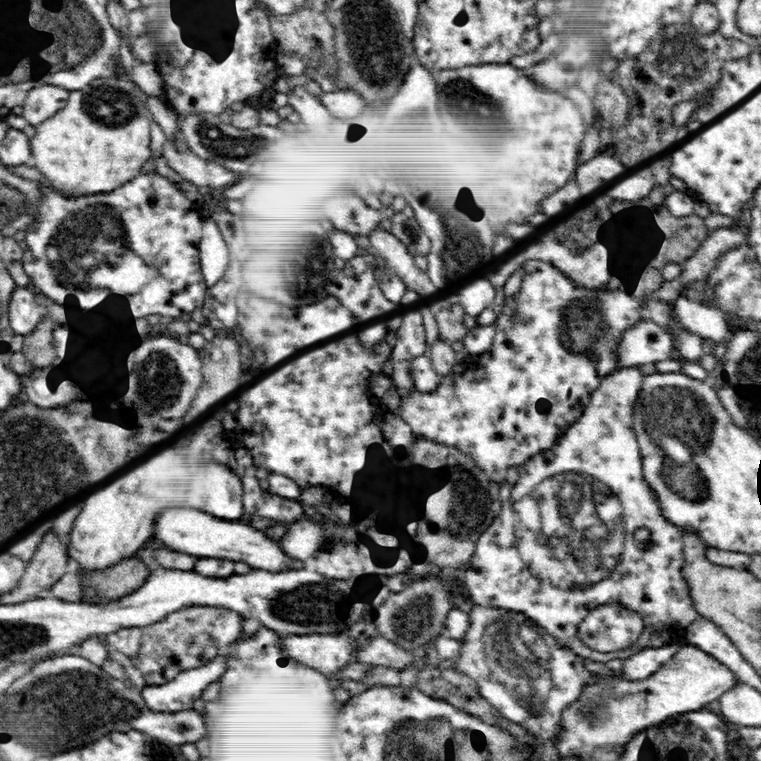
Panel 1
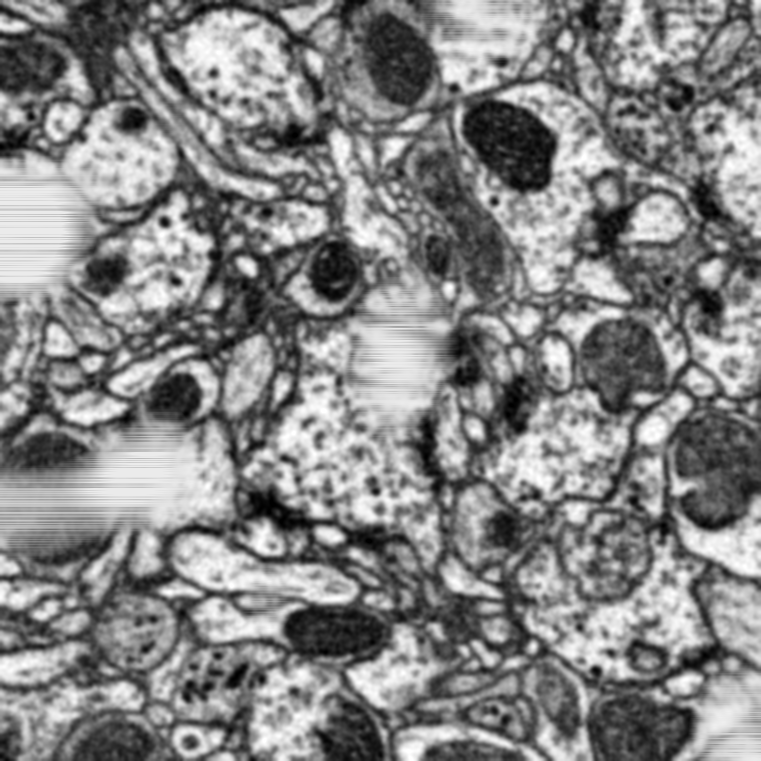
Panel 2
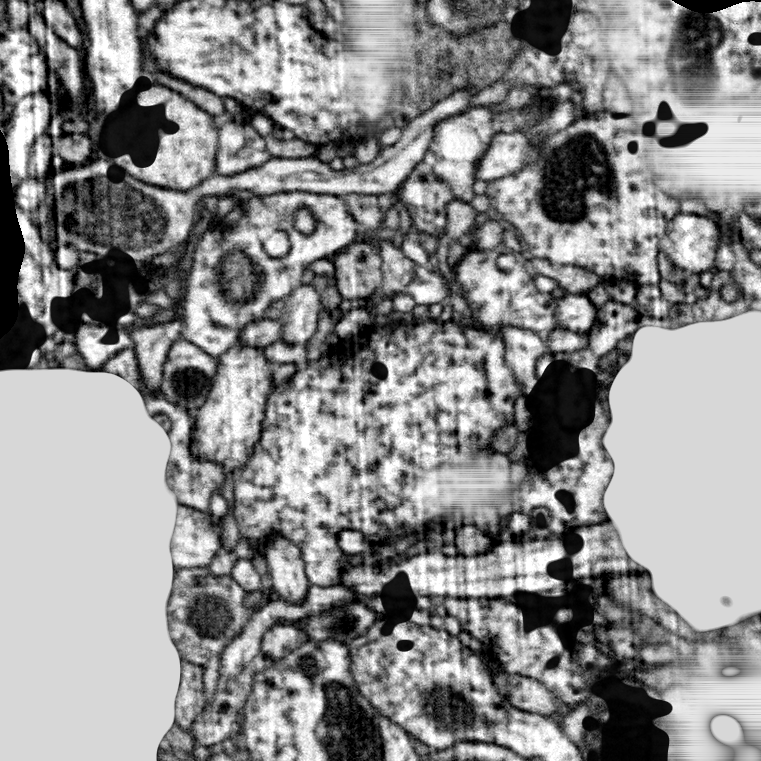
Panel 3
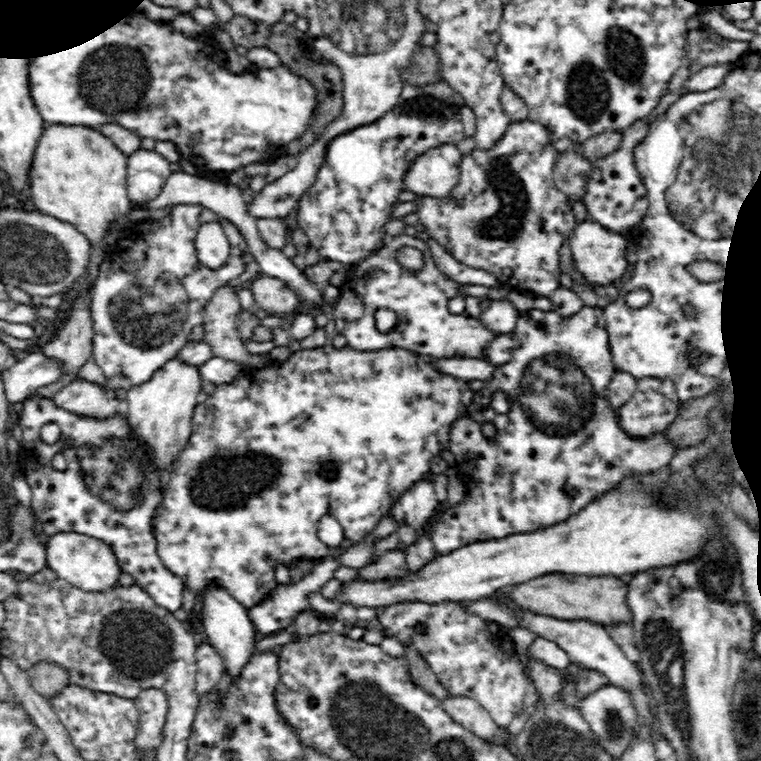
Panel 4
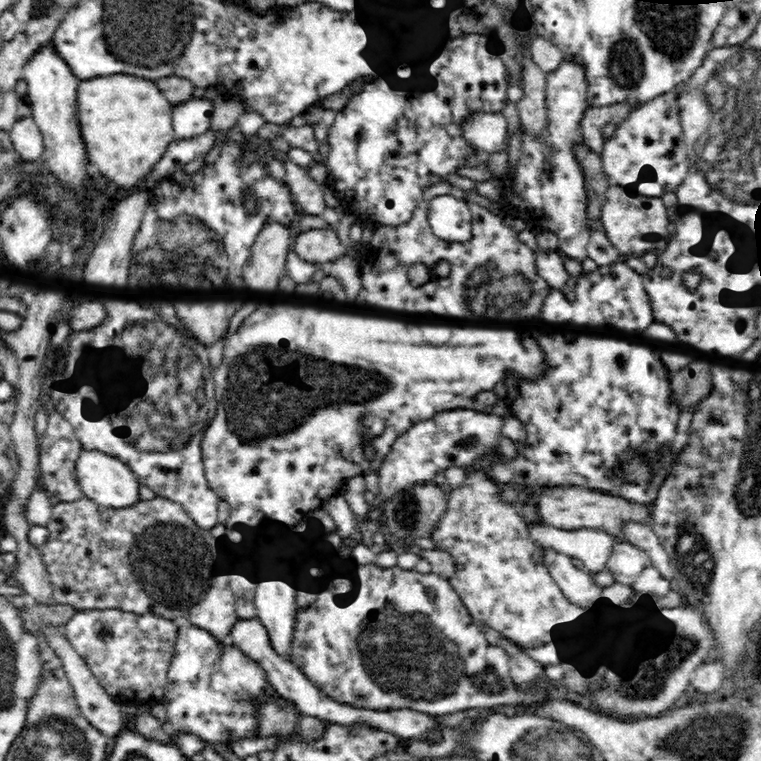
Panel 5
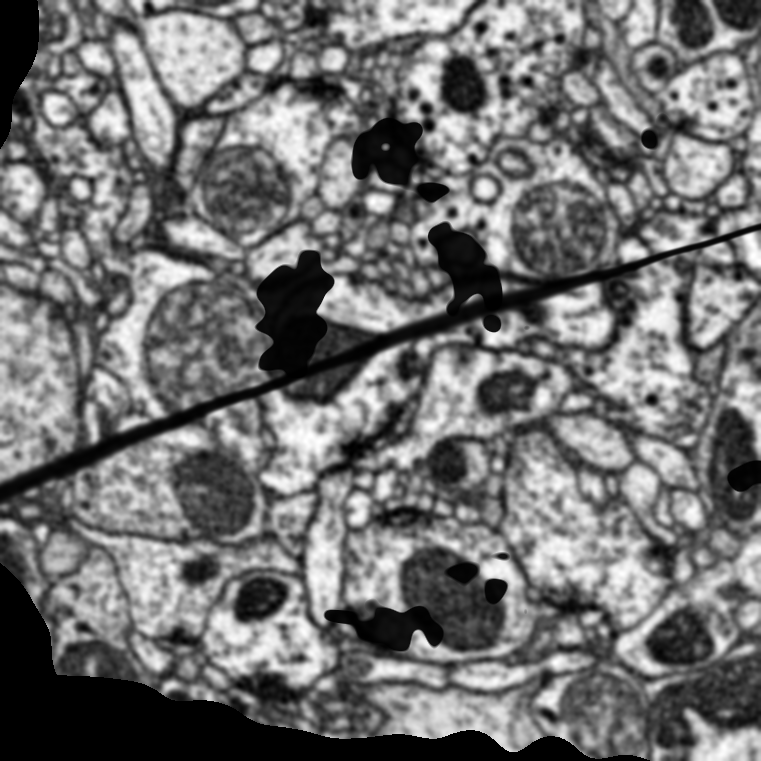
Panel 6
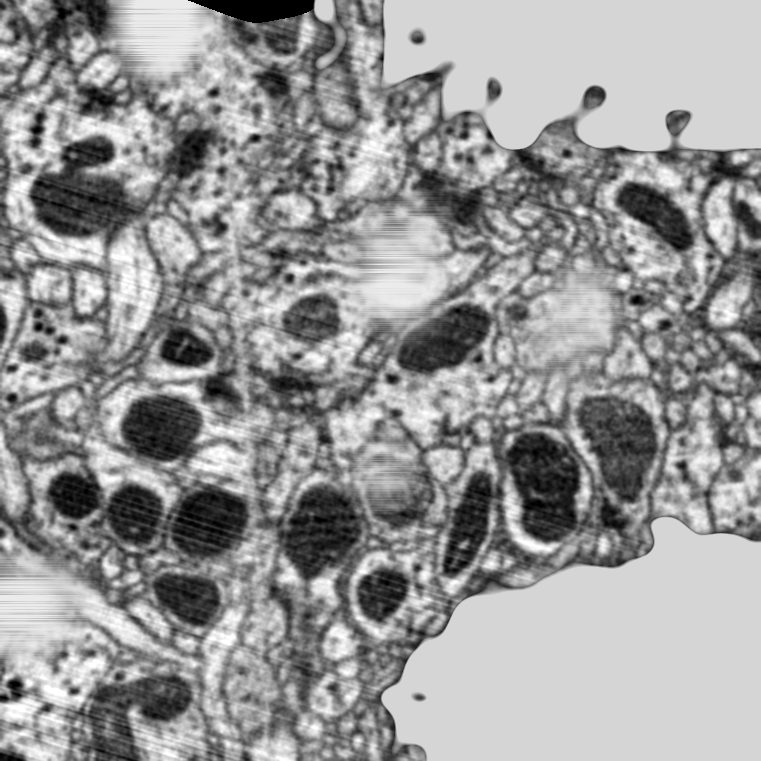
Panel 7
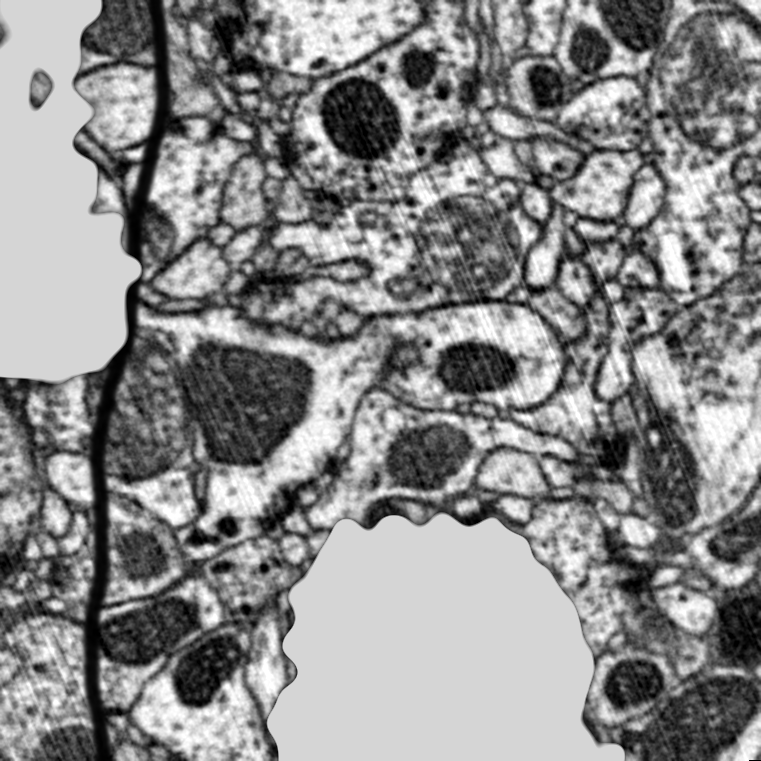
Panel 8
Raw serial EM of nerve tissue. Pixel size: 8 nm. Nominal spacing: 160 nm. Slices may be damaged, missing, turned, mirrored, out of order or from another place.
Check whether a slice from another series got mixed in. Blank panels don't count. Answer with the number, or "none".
7

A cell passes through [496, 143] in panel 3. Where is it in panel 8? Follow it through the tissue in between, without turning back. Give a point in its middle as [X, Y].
[508, 123]

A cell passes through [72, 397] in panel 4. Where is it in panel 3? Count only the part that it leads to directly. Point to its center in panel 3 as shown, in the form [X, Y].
[189, 373]

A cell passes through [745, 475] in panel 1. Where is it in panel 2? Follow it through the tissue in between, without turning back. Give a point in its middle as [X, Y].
[741, 505]

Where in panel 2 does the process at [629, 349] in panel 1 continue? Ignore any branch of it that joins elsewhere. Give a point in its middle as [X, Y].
[697, 381]

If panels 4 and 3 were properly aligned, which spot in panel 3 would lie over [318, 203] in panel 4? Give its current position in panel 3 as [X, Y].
[415, 179]

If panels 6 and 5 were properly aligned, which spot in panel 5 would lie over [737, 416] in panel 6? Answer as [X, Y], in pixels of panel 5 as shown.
[691, 462]

